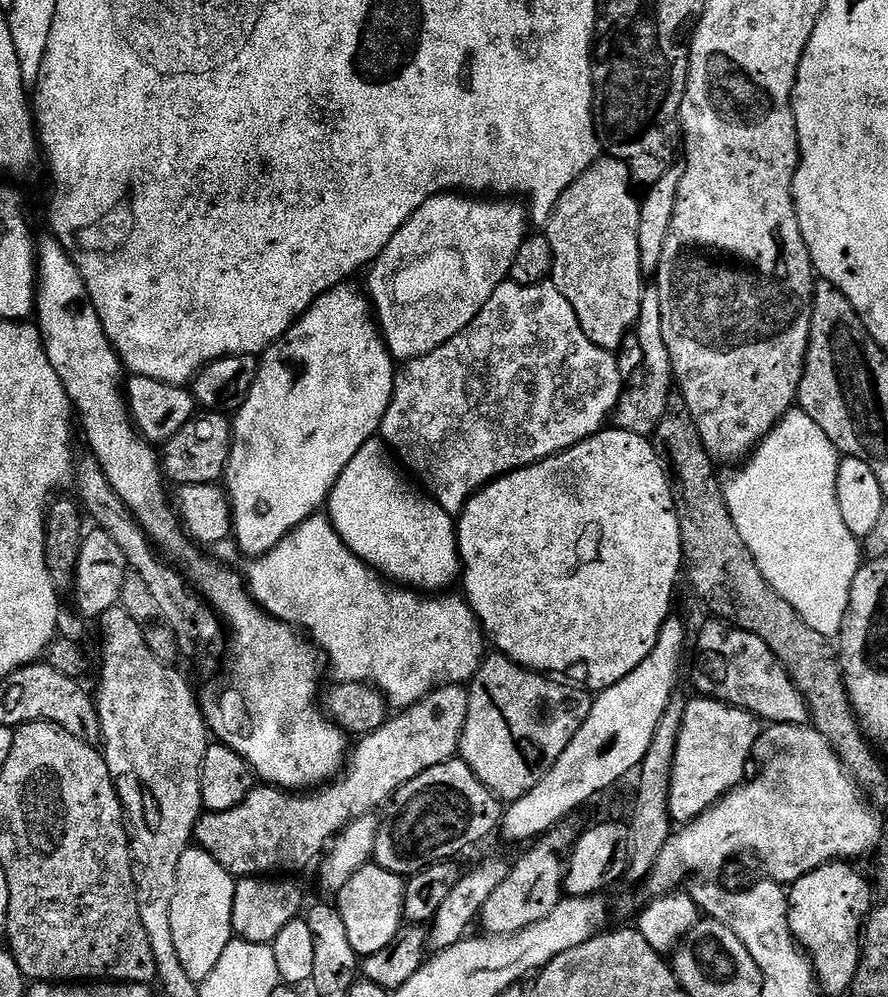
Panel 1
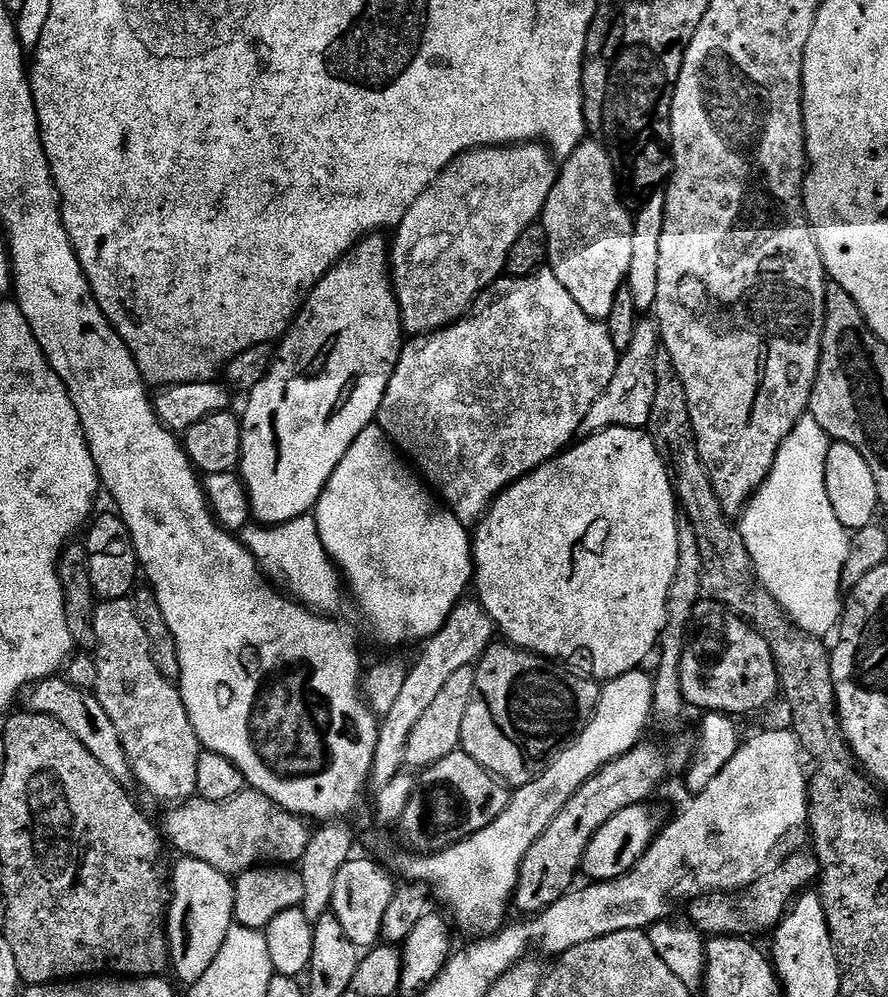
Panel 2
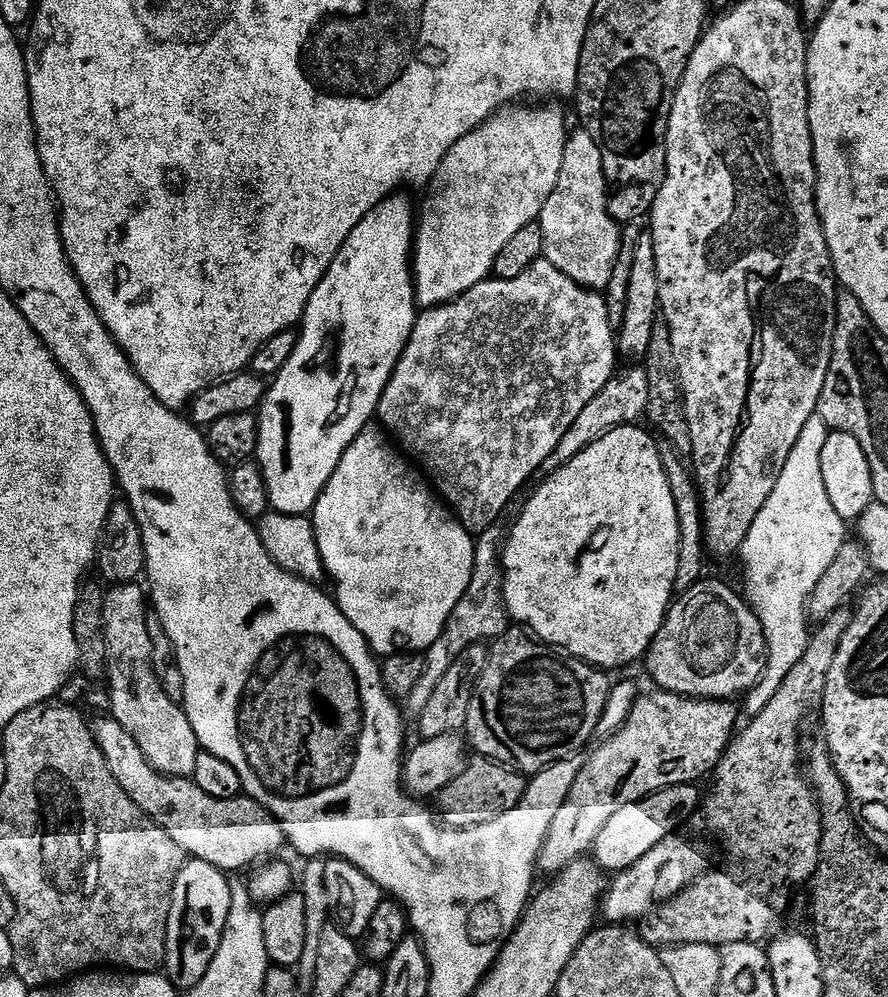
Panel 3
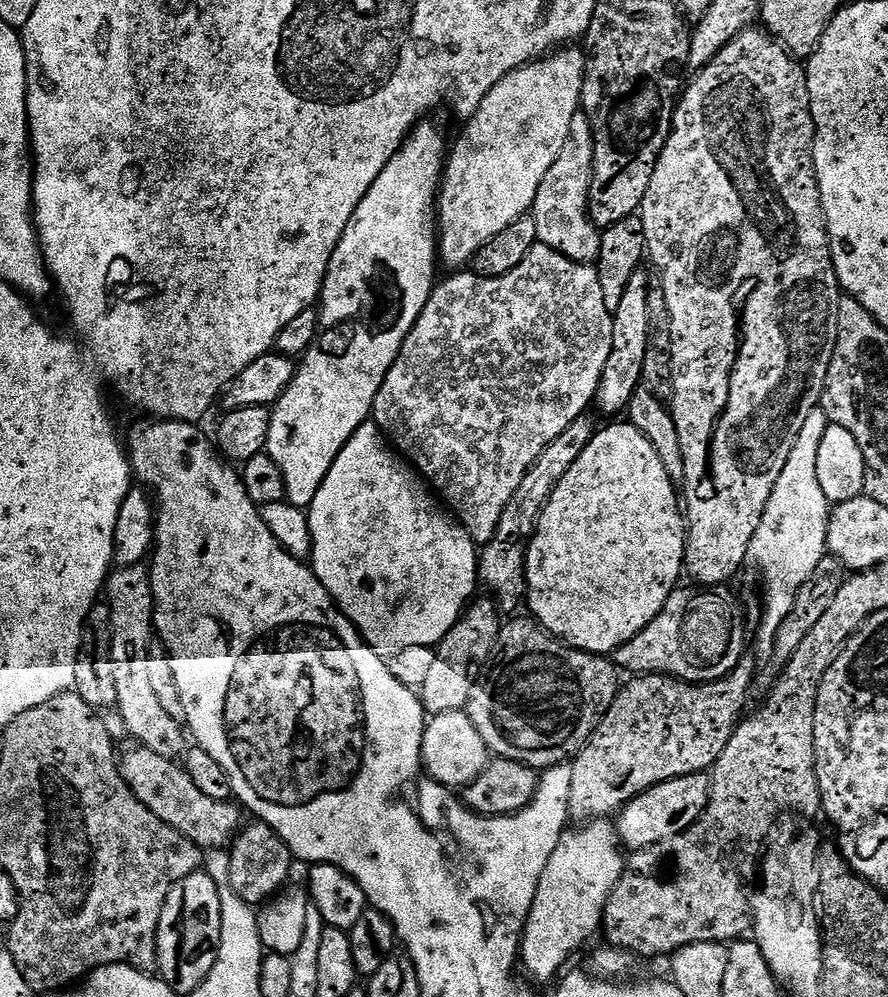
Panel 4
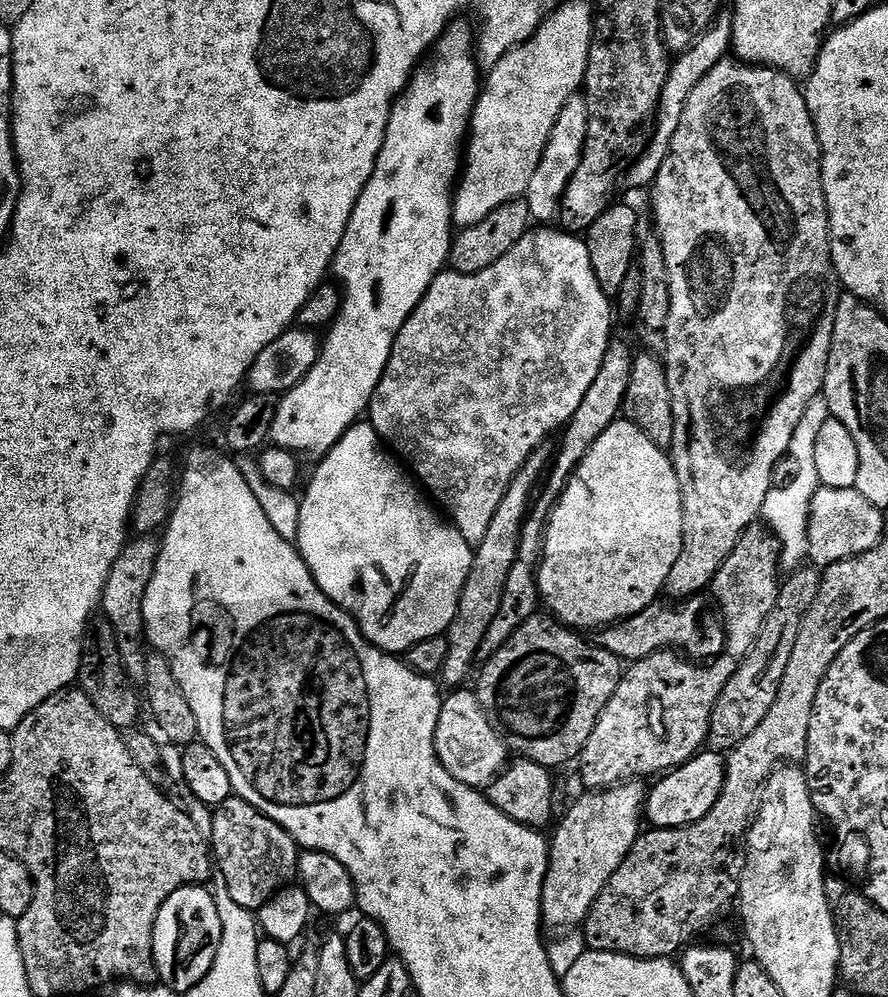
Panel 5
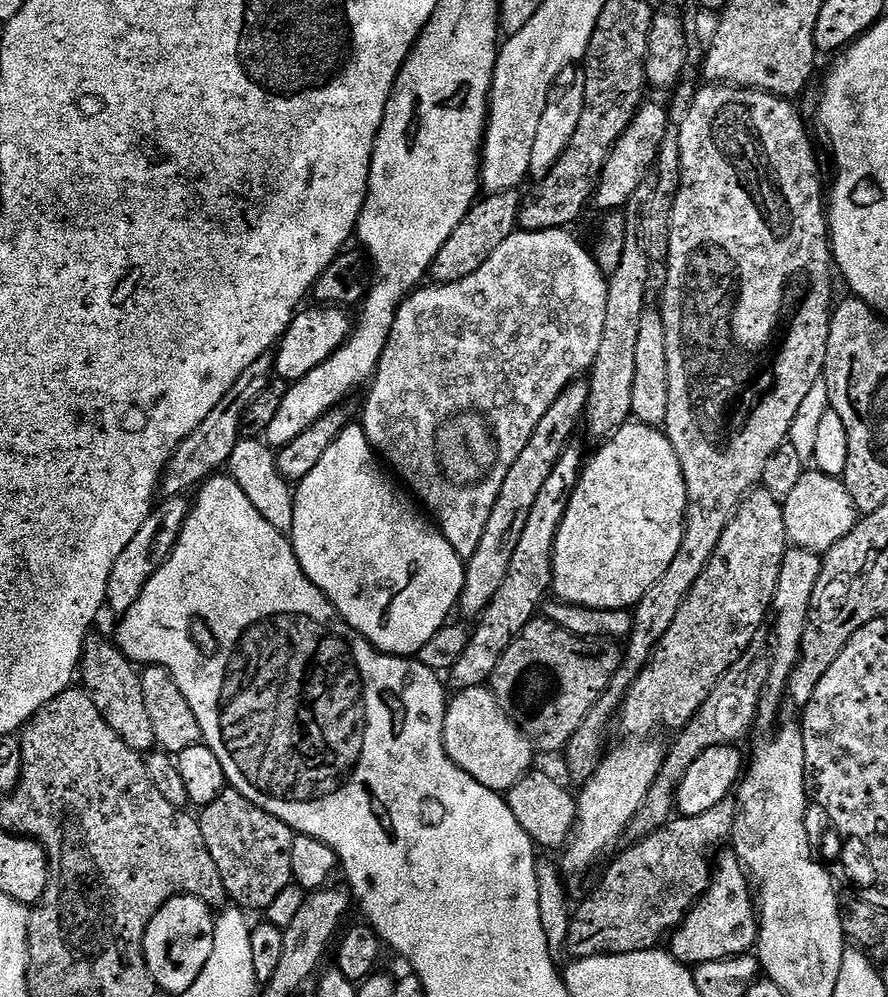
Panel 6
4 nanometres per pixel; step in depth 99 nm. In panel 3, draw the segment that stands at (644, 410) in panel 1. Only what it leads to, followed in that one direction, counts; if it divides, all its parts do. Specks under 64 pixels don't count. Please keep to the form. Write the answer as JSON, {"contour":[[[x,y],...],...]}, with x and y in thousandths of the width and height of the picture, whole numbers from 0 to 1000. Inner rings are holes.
{"contour":[[[723,367],[703,368],[687,379],[687,383],[682,383],[682,387],[678,387],[673,395],[669,395],[669,399],[664,399],[660,411],[655,411],[655,415],[646,419],[646,427],[642,427],[642,431],[633,435],[633,443],[628,443],[624,455],[615,459],[611,467],[614,474],[627,473],[635,465],[642,464],[651,455],[655,455],[660,447],[673,443],[673,439],[678,439],[687,431],[702,429],[705,425],[716,425],[720,417],[722,420],[729,414],[732,387],[727,384],[727,371]]]}

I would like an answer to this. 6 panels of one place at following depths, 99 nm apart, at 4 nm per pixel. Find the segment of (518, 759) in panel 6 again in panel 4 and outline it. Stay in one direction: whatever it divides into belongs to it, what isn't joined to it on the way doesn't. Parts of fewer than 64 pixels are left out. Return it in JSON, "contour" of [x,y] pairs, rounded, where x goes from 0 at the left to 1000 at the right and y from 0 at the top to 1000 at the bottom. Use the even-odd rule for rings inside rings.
{"contour":[[[526,713],[503,714],[485,719],[477,727],[475,762],[483,778],[510,792],[521,791],[541,779],[547,772],[552,755],[538,728],[527,719]]]}

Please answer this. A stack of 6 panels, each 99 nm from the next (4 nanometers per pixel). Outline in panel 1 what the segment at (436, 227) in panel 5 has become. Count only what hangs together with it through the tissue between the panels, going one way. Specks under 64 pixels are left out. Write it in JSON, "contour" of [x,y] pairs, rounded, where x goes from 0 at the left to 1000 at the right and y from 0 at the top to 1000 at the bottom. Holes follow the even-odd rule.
{"contour":[[[395,284],[382,285],[378,289],[373,289],[367,295],[363,295],[351,304],[351,308],[330,325],[329,330],[315,341],[309,342],[306,346],[292,358],[293,370],[291,379],[282,391],[282,399],[277,399],[270,412],[265,414],[261,421],[261,454],[257,460],[257,470],[252,472],[251,484],[259,504],[261,505],[261,533],[265,545],[270,545],[273,553],[279,560],[297,558],[324,534],[338,527],[345,520],[357,517],[366,509],[367,503],[374,496],[374,489],[381,483],[385,471],[394,467],[394,459],[412,447],[414,441],[420,440],[428,432],[428,424],[435,415],[435,411],[441,402],[441,392],[448,372],[447,366],[437,354],[437,348],[432,346],[432,338],[428,336],[428,330],[423,324],[421,310],[411,294],[401,289],[395,289]]]}

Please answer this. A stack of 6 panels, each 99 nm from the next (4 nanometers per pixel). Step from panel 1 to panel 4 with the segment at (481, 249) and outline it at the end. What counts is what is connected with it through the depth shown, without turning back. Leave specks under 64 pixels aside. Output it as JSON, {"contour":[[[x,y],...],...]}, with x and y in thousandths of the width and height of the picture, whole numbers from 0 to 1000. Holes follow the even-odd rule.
{"contour":[[[640,46],[634,50],[623,51],[611,58],[605,58],[597,64],[589,64],[583,70],[570,74],[570,78],[565,78],[565,82],[561,82],[561,86],[556,86],[556,90],[552,90],[552,94],[547,94],[547,98],[543,98],[543,106],[538,106],[536,113],[526,117],[524,124],[527,125],[519,130],[514,145],[510,148],[508,145],[507,151],[503,153],[493,198],[493,261],[499,268],[501,265],[502,268],[509,269],[505,271],[526,270],[538,251],[543,247],[547,247],[547,243],[552,243],[552,239],[565,235],[565,231],[570,231],[580,221],[598,214],[599,204],[606,195],[606,187],[610,187],[610,179],[615,179],[615,175],[619,175],[619,166],[624,166],[624,162],[628,162],[628,154],[633,154],[633,146],[637,146],[637,138],[642,134],[642,122],[646,122],[646,114],[654,111],[655,108],[653,95],[658,85],[660,56],[652,47],[650,48]]]}

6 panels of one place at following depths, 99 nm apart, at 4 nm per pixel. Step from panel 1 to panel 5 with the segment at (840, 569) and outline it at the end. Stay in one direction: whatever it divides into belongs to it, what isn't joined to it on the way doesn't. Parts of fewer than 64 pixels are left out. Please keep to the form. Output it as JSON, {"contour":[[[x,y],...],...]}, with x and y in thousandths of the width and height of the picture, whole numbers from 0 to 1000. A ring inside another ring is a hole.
{"contour":[[[926,395],[918,397],[912,407],[908,407],[908,415],[903,415],[903,423],[899,423],[899,431],[894,431],[894,439],[887,448],[887,457],[896,468],[892,473],[892,481],[885,482],[880,489],[878,486],[872,487],[867,495],[863,495],[858,522],[878,545],[878,568],[883,572],[895,572],[910,562],[910,517],[917,495],[926,487],[921,479],[921,467],[917,463],[917,447],[926,427],[930,427],[934,419],[930,399]]]}

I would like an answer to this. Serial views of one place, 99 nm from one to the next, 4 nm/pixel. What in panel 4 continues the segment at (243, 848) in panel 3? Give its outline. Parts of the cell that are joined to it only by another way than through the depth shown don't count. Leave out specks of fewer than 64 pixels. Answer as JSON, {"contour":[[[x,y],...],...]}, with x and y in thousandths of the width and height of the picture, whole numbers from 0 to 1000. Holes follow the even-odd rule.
{"contour":[[[149,748],[144,755],[134,759],[135,775],[158,804],[182,824],[196,828],[214,845],[218,845],[227,853],[250,851],[260,848],[264,840],[273,830],[269,805],[261,802],[242,802],[227,796],[223,788],[218,788],[214,776],[198,762],[182,760],[182,756],[173,756],[173,752]]]}

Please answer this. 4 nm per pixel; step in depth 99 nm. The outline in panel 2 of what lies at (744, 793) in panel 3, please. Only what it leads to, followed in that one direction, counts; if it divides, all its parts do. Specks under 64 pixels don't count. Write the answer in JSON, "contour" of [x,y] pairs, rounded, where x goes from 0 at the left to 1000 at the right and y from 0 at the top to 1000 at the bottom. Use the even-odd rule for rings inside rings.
{"contour":[[[893,857],[877,869],[855,879],[842,891],[832,897],[816,897],[804,895],[789,897],[778,904],[775,911],[774,922],[779,930],[793,936],[794,940],[803,939],[832,939],[846,940],[846,935],[860,935],[873,932],[874,928],[883,921],[890,908],[896,900],[902,898],[911,889],[920,886],[923,877],[923,866],[918,858],[901,859]]]}

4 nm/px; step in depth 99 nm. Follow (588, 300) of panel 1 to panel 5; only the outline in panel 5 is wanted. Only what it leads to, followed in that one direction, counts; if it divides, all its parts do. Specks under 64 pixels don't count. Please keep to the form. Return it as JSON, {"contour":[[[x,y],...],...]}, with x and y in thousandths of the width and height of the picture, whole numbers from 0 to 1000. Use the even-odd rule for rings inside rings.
{"contour":[[[650,94],[640,99],[637,106],[633,106],[633,114],[628,114],[624,128],[619,130],[619,138],[615,142],[615,148],[606,162],[606,171],[601,171],[601,179],[597,179],[592,200],[600,222],[625,222],[627,220],[631,200],[635,198],[635,192],[642,179],[646,179],[646,175],[651,171],[651,162],[655,162],[658,143],[661,137],[662,103],[658,101],[657,95]]]}

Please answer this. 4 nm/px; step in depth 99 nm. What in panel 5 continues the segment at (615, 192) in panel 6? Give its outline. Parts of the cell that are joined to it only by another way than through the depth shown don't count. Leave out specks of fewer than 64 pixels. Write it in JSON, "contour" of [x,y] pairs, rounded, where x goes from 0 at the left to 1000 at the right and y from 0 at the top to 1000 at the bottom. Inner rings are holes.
{"contour":[[[820,14],[807,15],[806,19],[797,25],[797,29],[782,42],[776,52],[765,53],[756,61],[750,78],[750,86],[745,86],[745,98],[743,106],[739,109],[739,123],[734,130],[734,136],[730,139],[730,145],[725,148],[712,168],[705,174],[705,185],[712,189],[733,190],[734,184],[741,179],[741,171],[750,162],[755,154],[755,142],[759,142],[759,134],[764,134],[764,126],[768,122],[768,114],[773,111],[773,102],[777,102],[777,94],[782,94],[782,86],[804,70],[821,55],[824,44],[824,18]]]}

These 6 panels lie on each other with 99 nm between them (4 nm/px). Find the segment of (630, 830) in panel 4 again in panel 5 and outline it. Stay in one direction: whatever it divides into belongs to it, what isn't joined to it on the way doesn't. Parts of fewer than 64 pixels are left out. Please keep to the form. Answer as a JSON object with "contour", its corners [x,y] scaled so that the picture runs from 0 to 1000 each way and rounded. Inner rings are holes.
{"contour":[[[789,752],[769,768],[744,777],[729,795],[724,817],[734,830],[771,830],[800,816],[810,804],[818,780],[816,759],[805,752]]]}

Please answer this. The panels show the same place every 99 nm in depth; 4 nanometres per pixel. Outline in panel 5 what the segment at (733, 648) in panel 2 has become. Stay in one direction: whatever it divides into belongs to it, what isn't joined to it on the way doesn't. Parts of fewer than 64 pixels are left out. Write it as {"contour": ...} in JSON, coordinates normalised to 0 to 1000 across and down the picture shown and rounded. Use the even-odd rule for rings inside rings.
{"contour":[[[792,597],[762,605],[761,610],[743,610],[736,605],[707,622],[686,626],[672,633],[669,644],[678,652],[687,652],[699,664],[715,664],[744,652],[765,652],[780,664],[801,664],[815,656],[815,623],[807,607]]]}

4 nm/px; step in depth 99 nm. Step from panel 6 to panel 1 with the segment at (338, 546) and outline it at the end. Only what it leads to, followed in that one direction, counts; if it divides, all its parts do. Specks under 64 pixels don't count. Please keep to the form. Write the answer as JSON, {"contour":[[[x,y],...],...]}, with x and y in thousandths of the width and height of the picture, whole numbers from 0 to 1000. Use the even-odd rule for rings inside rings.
{"contour":[[[431,440],[414,441],[412,447],[408,447],[408,451],[399,455],[399,459],[394,459],[394,467],[385,471],[381,483],[374,489],[374,496],[367,503],[368,517],[390,549],[440,585],[474,596],[499,595],[508,591],[505,589],[512,582],[515,585],[520,574],[518,549],[514,543],[515,523],[502,512],[498,512],[498,508],[485,496],[479,495],[467,484],[464,486],[453,469],[450,474],[449,468],[452,466],[447,458]]]}

